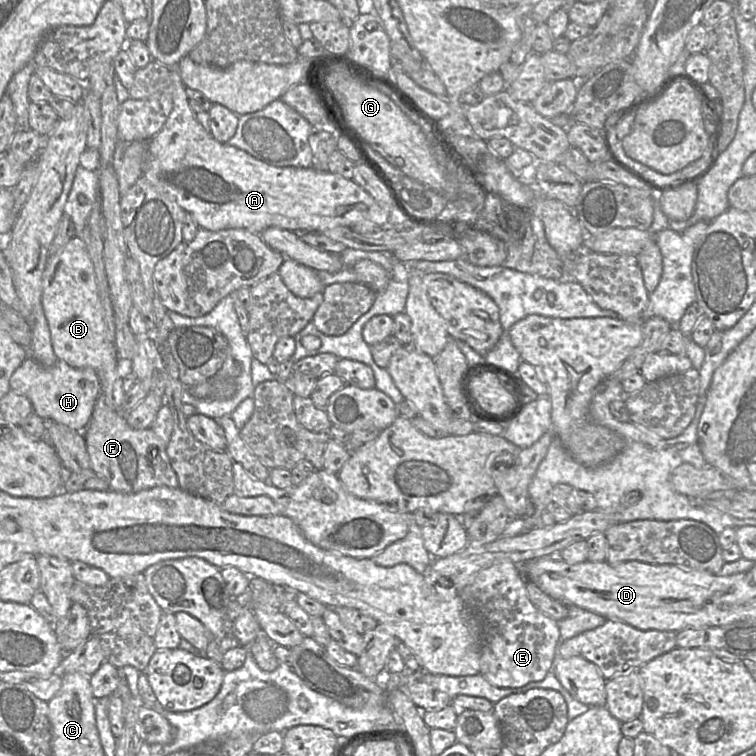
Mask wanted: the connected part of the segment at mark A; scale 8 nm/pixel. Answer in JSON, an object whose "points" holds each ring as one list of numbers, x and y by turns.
{"points":[[172,68,172,84,173,84,173,108,163,125,162,129,149,140,149,166,146,171,137,180,144,179,149,185,152,185,156,190,166,195,170,200,176,202,184,209,196,222,199,229,209,231,219,231,224,229,244,229,251,233,262,233,270,227,290,230,293,232,322,232,327,229,332,229,338,226,351,227,357,223,372,223,375,226,383,226,389,221,390,209,389,206,380,205,365,189,355,183,352,179,347,179,339,174,333,174,328,171,318,171,311,167,296,168,296,167,275,167,260,161,247,152,236,147,229,146,225,143,216,141,211,134,200,124,189,106,189,101,186,95,186,87,183,84,180,75,176,68]]}

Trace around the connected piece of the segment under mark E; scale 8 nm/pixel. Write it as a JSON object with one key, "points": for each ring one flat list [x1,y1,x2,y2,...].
{"points":[[504,560,479,571,459,593,480,621,480,674,493,686,517,688,542,680,554,667,561,641,558,621,541,613,529,600,521,567]]}

